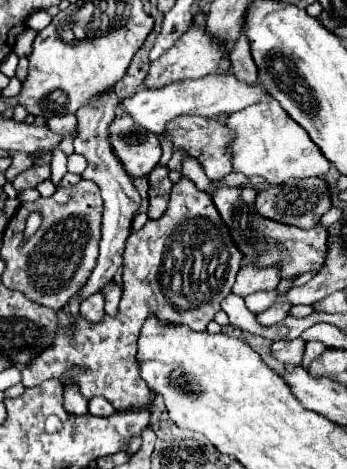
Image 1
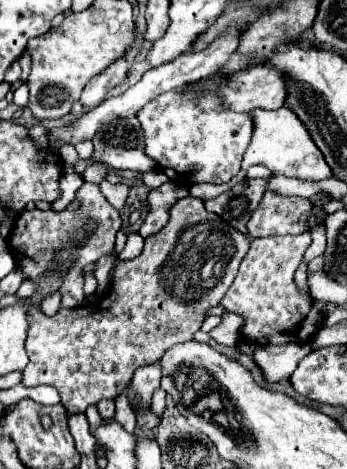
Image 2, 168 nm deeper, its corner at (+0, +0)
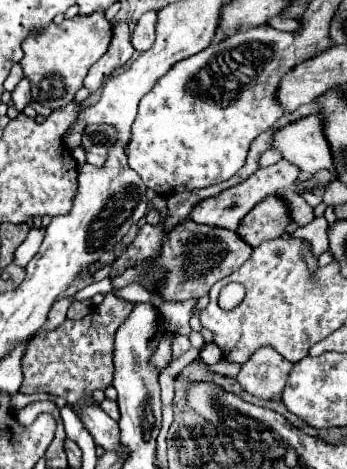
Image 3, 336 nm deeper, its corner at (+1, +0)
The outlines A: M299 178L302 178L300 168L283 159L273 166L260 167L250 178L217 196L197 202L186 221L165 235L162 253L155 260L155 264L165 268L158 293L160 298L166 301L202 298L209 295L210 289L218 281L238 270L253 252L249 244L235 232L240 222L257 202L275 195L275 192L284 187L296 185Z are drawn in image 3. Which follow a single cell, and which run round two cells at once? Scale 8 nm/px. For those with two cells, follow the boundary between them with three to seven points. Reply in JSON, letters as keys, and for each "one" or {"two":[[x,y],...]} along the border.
{"A":{"two":[[187,219],[190,218],[197,223],[224,227],[234,231]]}}

